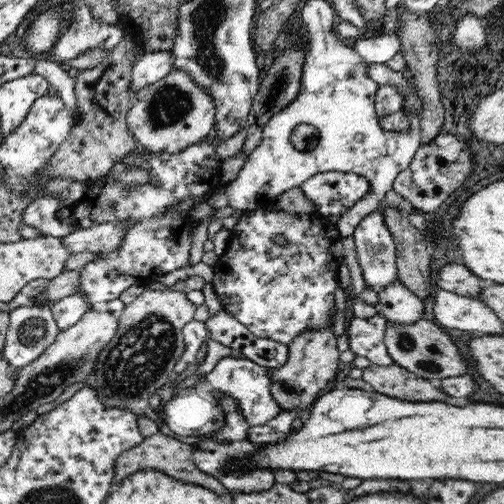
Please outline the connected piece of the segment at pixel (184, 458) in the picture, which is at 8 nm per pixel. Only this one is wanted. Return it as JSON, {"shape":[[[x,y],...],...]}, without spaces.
{"shape":[[[160,431],[151,436],[144,437],[144,440],[133,446],[131,449],[125,450],[117,459],[115,464],[115,478],[113,480],[114,488],[128,478],[128,476],[145,469],[154,469],[172,478],[178,478],[192,484],[202,485],[204,488],[213,490],[215,492],[224,492],[230,494],[230,491],[216,478],[201,472],[193,462],[192,453],[195,451],[194,445],[187,444],[186,442],[163,434]]]}

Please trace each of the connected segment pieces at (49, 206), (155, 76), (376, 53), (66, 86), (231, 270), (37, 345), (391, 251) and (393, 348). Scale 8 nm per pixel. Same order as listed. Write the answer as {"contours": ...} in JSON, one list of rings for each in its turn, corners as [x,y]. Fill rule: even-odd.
{"contours":[[[[38,197],[34,198],[24,212],[20,214],[20,219],[24,225],[40,231],[40,235],[47,237],[66,236],[72,232],[72,227],[62,224],[55,218],[60,199],[58,197]]],[[[170,50],[143,52],[131,70],[131,88],[140,90],[164,78],[174,70],[174,55]]],[[[362,34],[352,45],[352,50],[365,63],[386,63],[401,50],[401,40],[394,35],[369,36]]],[[[35,59],[34,72],[46,78],[52,88],[60,95],[67,109],[74,110],[76,108],[72,73],[66,72],[62,65],[56,65],[48,59]]],[[[260,208],[252,212],[244,212],[238,218],[235,227],[231,231],[232,237],[227,251],[219,257],[219,260],[214,264],[214,277],[211,281],[212,288],[216,291],[216,294],[223,304],[222,310],[236,318],[238,322],[248,328],[248,330],[257,338],[274,340],[275,342],[284,344],[288,348],[300,334],[331,329],[330,326],[332,326],[332,314],[334,310],[334,294],[336,294],[336,288],[339,284],[339,266],[344,264],[344,253],[341,241],[342,236],[337,229],[337,223],[331,223],[327,217],[316,211],[311,212],[310,214],[306,214],[305,212],[300,212],[300,214],[298,214],[297,212],[286,212],[285,210],[265,211],[263,208]],[[278,234],[281,234],[285,238],[284,244],[279,244],[274,241],[274,237]]],[[[49,304],[19,306],[9,314],[3,358],[20,370],[37,360],[59,334]]],[[[376,210],[362,218],[352,236],[354,238],[357,258],[363,272],[365,284],[379,293],[384,286],[388,286],[390,282],[394,282],[394,280],[398,278],[395,242],[392,233],[390,233],[386,226],[382,212]]],[[[426,319],[416,320],[412,324],[394,324],[388,320],[386,321],[385,346],[389,357],[397,366],[420,376],[420,378],[438,383],[446,378],[462,376],[468,370],[468,362],[462,358],[462,354],[458,352],[458,348],[453,344],[452,338],[448,338],[446,334],[448,334],[448,331],[443,329],[442,326],[438,327],[435,322]]]]}

